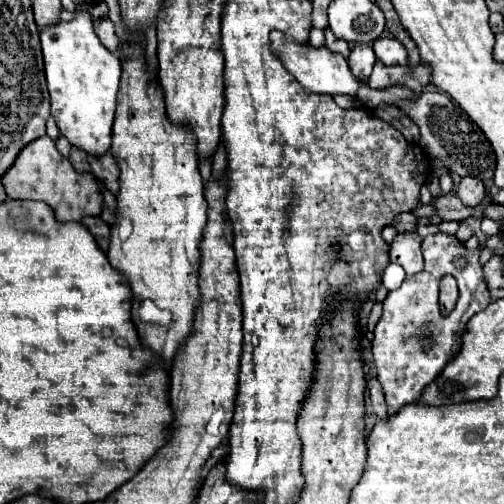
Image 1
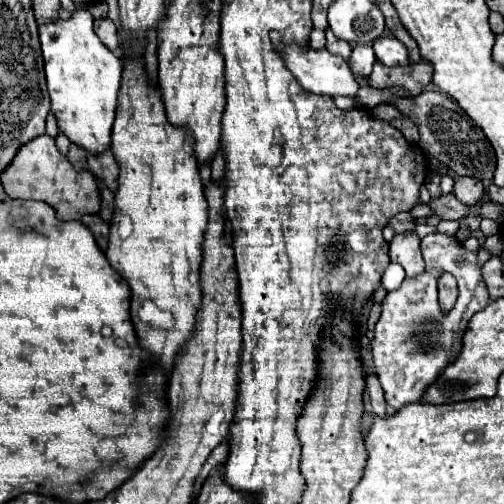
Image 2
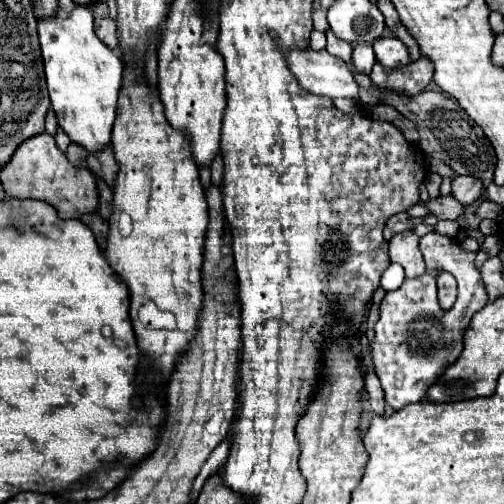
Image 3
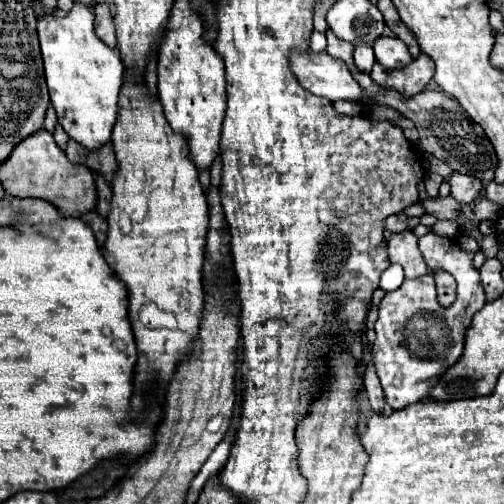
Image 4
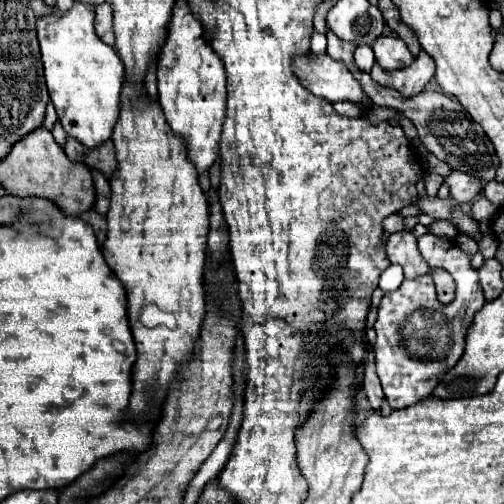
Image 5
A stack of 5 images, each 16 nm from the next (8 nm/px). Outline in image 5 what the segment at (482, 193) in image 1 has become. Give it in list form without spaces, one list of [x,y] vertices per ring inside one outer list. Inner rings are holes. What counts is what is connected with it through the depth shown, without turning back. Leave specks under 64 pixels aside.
[[[456,170],[446,178],[446,184],[450,186],[452,198],[460,204],[472,202],[482,192],[482,182],[480,180],[476,180],[474,176],[468,176],[464,172],[456,172]]]

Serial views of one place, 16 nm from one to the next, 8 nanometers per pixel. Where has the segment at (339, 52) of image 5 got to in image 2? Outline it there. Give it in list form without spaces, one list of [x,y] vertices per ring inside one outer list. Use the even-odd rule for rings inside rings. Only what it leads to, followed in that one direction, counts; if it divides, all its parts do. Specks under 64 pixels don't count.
[[[326,28],[326,48],[328,48],[330,52],[334,52],[334,54],[344,56],[344,60],[348,60],[348,58],[350,58],[350,52],[352,52],[350,44],[348,44],[346,40],[336,38],[328,28]]]

